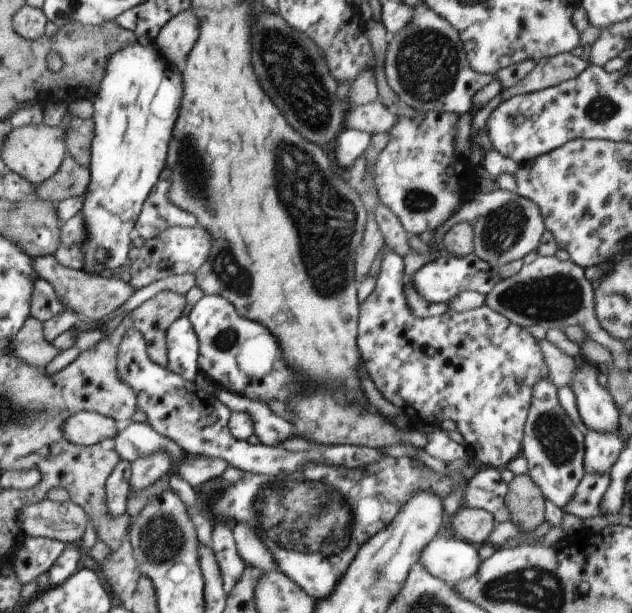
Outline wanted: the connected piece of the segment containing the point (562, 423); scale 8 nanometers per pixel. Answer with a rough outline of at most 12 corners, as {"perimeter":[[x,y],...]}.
{"perimeter":[[549,375],[532,388],[520,455],[562,509],[586,473],[585,434]]}

